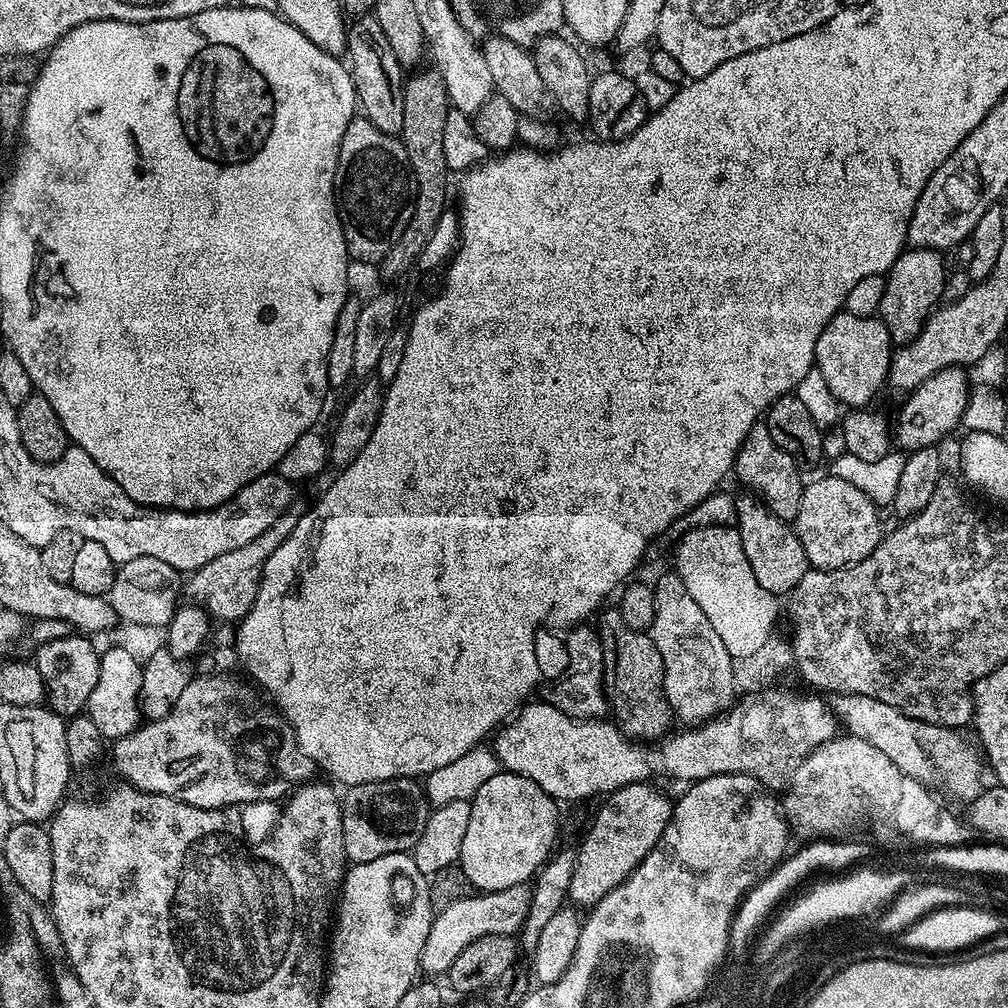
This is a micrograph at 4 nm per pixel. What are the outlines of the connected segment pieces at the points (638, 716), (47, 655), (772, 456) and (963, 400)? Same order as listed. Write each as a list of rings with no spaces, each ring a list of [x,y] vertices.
[[[619,607],[607,608],[599,613],[598,635],[604,651],[604,697],[608,700],[611,719],[629,738],[640,742],[659,741],[669,735],[674,724],[664,689],[662,654],[658,654],[658,646],[654,646],[647,631],[632,629],[623,621]]]
[[[73,634],[47,640],[35,649],[34,663],[44,683],[46,704],[57,716],[71,718],[81,715],[87,709],[90,694],[94,694],[94,686],[98,686],[100,652],[88,640],[91,639],[87,635]]]
[[[757,422],[750,434],[746,434],[740,451],[736,453],[734,476],[748,487],[745,489],[749,493],[759,497],[775,516],[789,522],[795,521],[804,493],[805,481],[800,480],[802,469],[796,465],[794,458],[790,458],[790,454],[786,454],[786,450],[778,446],[778,442],[774,442],[774,438],[770,438],[770,430],[763,422]]]
[[[947,368],[930,374],[913,392],[907,393],[900,413],[894,418],[894,440],[905,453],[922,450],[923,447],[939,445],[947,432],[961,427],[970,389],[970,376],[964,368]]]

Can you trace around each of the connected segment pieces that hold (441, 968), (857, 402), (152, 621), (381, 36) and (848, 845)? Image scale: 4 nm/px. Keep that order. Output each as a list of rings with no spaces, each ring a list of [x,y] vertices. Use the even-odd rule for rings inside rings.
[[[519,884],[502,891],[469,894],[439,909],[433,917],[430,934],[420,955],[421,971],[430,975],[427,976],[430,978],[441,977],[448,972],[464,947],[478,937],[488,937],[490,934],[517,935],[528,919],[532,893],[533,889],[528,884]]]
[[[848,311],[837,312],[836,316],[830,318],[830,322],[822,330],[822,334],[818,338],[814,366],[817,371],[820,371],[822,378],[826,378],[826,386],[830,386],[830,394],[834,394],[834,398],[839,400],[841,405],[847,406],[849,409],[867,409],[872,404],[871,400],[880,391],[885,391],[894,345],[890,330],[879,315],[859,316],[856,312]]]
[[[134,558],[116,569],[114,586],[107,592],[117,617],[128,624],[141,624],[144,628],[163,629],[174,618],[182,596],[182,576],[174,566],[158,562],[158,558]]]
[[[375,15],[357,16],[347,25],[348,43],[346,60],[350,65],[352,81],[356,87],[356,99],[362,114],[382,134],[399,137],[402,130],[402,102],[404,101],[405,69],[401,68],[398,58],[394,58],[394,50],[382,26],[378,26]]]
[[[814,840],[810,845],[800,849],[798,852],[793,851],[788,857],[781,861],[779,867],[775,869],[770,875],[765,876],[763,880],[755,885],[740,901],[737,911],[733,913],[732,917],[732,931],[733,935],[738,936],[739,940],[746,942],[750,936],[753,936],[761,929],[761,926],[771,917],[775,908],[779,905],[778,900],[783,901],[798,884],[803,885],[804,881],[810,874],[818,870],[830,870],[829,872],[840,872],[850,867],[853,867],[857,861],[856,858],[860,857],[864,848],[862,845],[854,842],[855,840]]]

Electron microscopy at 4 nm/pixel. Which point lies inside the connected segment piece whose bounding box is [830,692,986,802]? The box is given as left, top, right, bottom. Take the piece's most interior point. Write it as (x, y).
(938, 757)

